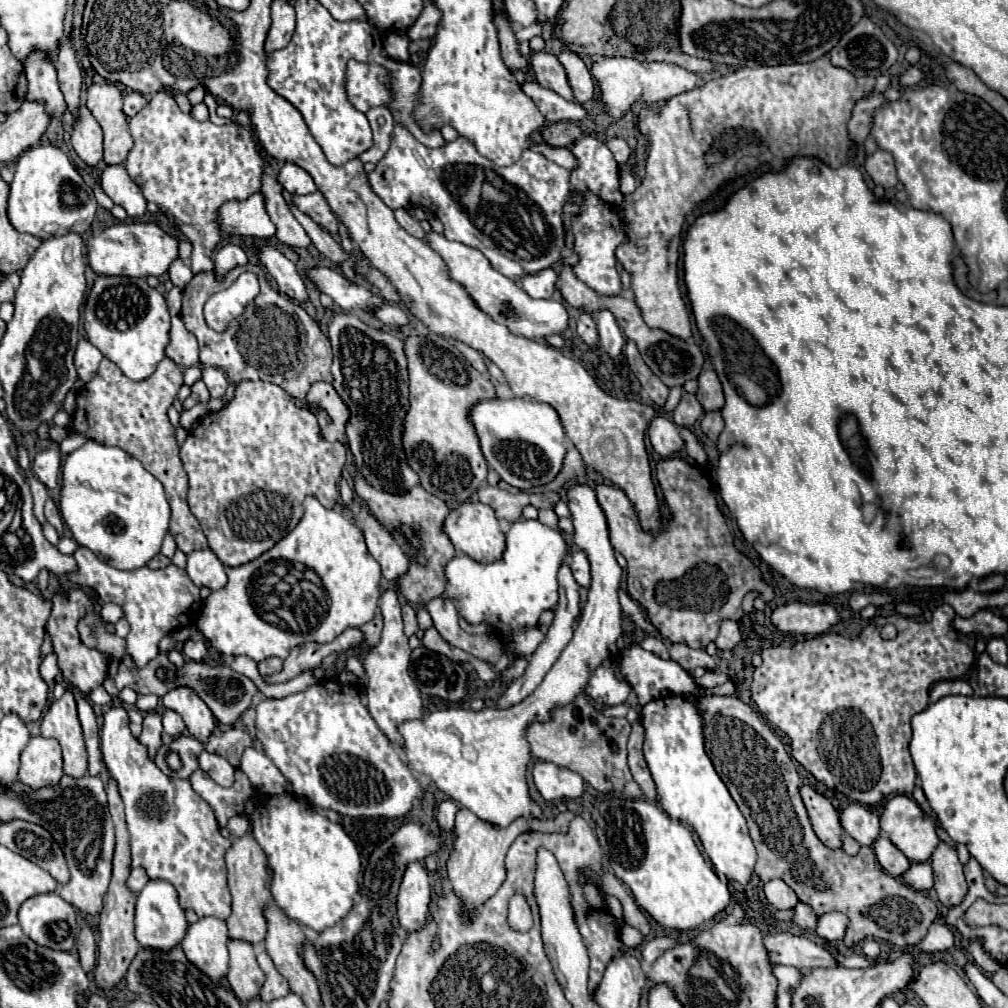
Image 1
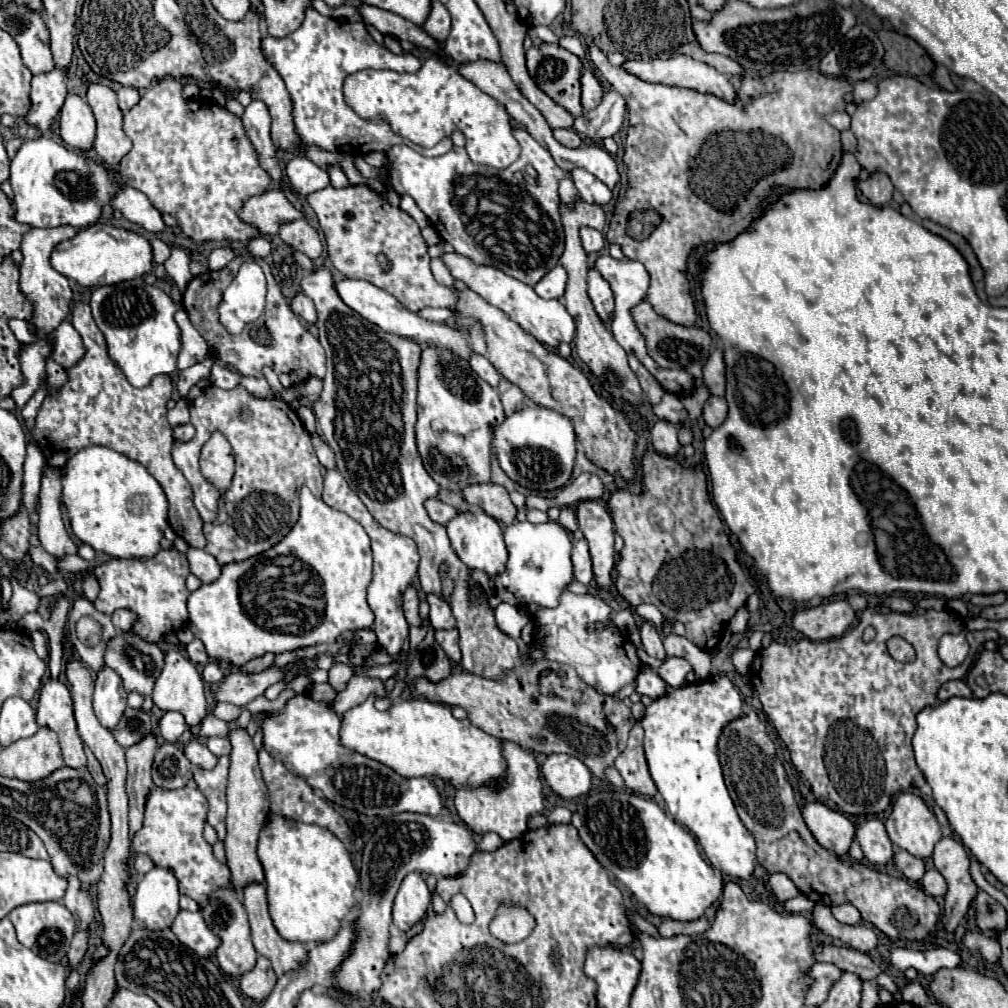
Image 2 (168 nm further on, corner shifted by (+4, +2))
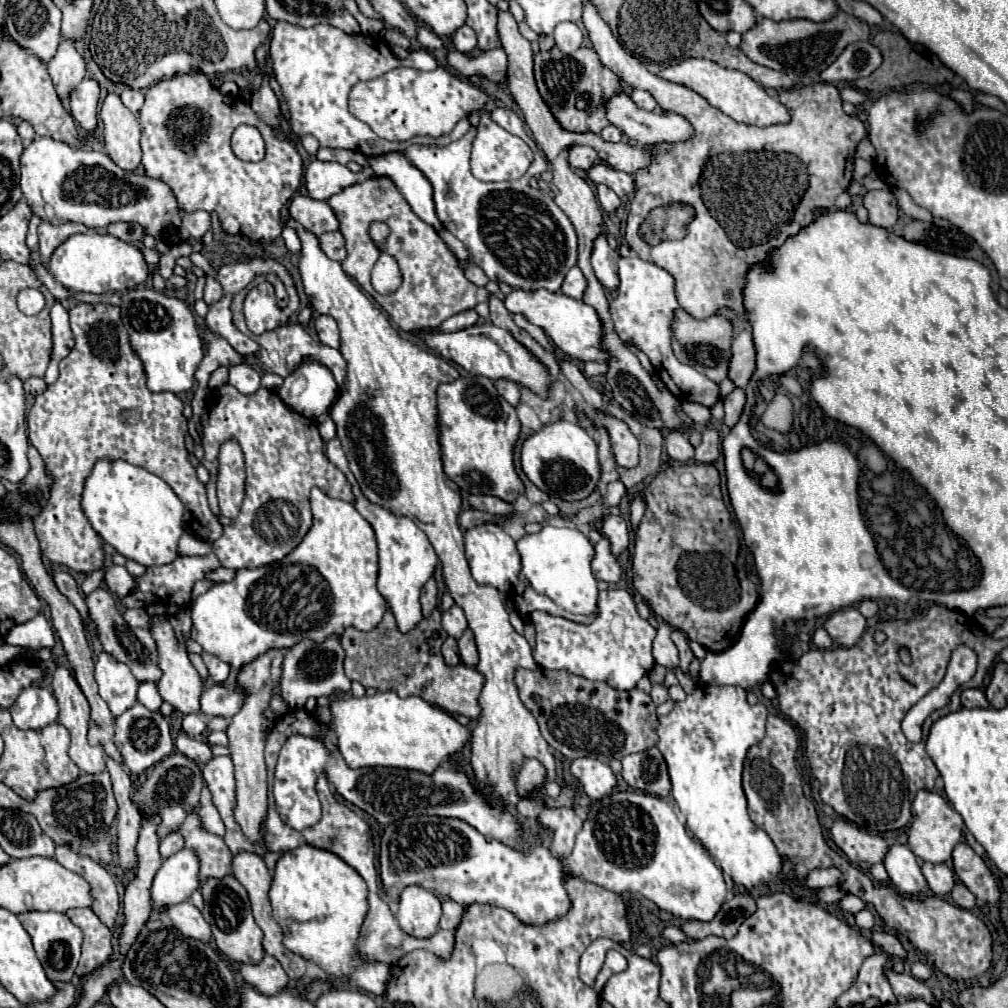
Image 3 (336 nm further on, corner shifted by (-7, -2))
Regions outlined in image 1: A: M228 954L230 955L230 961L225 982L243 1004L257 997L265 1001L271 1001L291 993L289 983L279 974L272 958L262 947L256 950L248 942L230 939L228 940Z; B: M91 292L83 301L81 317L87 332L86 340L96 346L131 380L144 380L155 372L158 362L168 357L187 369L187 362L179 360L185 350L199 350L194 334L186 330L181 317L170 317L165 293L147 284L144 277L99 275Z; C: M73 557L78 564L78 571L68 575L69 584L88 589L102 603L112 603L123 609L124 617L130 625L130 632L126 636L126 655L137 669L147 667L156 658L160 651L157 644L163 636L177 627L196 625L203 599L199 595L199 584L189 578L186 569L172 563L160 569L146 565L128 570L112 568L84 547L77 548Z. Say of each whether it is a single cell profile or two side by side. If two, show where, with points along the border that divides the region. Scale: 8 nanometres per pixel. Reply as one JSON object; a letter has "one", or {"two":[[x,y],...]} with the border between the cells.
{"A":{"two":[[257,950],[255,959],[265,976],[258,997]]},"B":{"two":[[171,317],[168,329],[169,340],[165,347],[166,356]]},"C":"one"}

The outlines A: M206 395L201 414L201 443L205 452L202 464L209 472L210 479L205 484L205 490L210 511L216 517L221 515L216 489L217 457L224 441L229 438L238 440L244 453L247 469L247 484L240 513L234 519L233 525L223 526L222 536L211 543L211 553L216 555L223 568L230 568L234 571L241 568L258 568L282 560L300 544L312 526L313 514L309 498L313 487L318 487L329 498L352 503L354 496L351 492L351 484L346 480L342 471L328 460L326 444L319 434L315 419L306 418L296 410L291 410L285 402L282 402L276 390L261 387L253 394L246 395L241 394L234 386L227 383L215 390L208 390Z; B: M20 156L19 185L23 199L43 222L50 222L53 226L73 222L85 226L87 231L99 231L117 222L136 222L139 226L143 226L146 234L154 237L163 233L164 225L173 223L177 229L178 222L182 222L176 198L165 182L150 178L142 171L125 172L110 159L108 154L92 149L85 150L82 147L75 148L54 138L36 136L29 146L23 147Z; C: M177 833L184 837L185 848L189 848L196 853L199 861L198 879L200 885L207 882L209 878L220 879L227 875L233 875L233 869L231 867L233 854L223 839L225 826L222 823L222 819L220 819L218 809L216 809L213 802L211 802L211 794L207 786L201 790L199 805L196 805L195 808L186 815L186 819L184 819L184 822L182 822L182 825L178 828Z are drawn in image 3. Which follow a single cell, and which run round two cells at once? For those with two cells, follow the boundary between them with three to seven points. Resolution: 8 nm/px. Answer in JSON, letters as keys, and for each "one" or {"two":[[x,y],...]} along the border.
{"A":"one","B":"one","C":{"two":[[200,804],[198,817],[201,823],[209,831],[222,837]]}}

